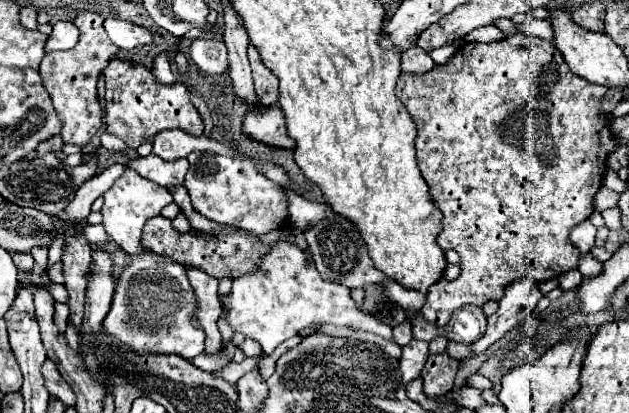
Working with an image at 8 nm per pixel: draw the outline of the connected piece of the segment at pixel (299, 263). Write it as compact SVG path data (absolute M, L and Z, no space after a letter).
M282 239L260 259L256 271L234 279L232 291L220 297L220 305L220 317L226 319L236 333L248 333L250 339L256 339L268 355L282 341L298 335L304 327L322 323L350 327L354 331L370 331L384 339L392 339L390 325L378 321L374 315L362 313L350 297L348 287L324 281L314 263L310 263L306 249Z

